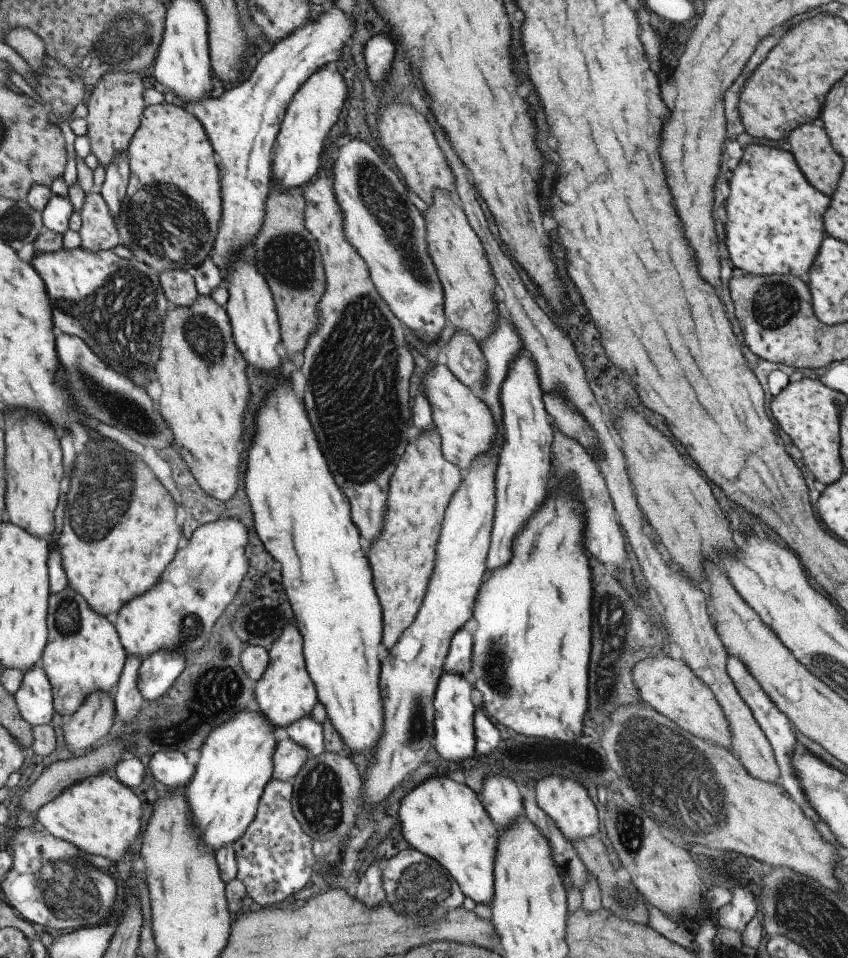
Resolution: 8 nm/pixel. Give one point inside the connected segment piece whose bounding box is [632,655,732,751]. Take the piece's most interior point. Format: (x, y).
(666, 684)

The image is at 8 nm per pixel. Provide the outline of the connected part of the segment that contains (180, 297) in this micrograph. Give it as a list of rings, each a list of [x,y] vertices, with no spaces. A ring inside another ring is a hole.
[[[166,270],[159,274],[159,281],[171,306],[188,308],[199,296],[194,277],[187,270]]]

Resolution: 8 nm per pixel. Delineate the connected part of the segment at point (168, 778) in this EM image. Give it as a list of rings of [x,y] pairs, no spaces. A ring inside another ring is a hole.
[[[160,752],[149,762],[150,772],[158,782],[170,788],[184,788],[193,778],[195,767],[182,752]]]

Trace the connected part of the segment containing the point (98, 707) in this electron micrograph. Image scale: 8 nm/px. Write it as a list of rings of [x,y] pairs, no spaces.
[[[94,692],[90,694],[86,700],[78,707],[78,710],[66,719],[64,730],[64,740],[70,752],[78,755],[79,750],[86,750],[89,745],[98,742],[100,738],[104,738],[112,724],[116,721],[116,708],[114,708],[114,700],[111,694],[104,692]]]

